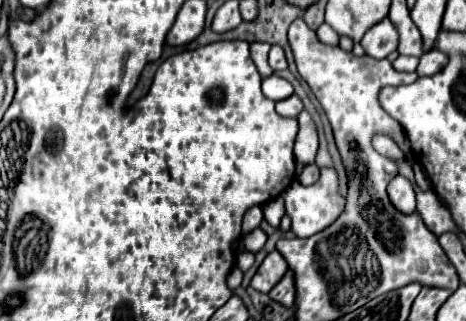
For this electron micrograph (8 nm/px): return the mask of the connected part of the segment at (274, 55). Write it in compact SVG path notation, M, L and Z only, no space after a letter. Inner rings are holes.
M272 45L268 63L270 63L270 67L272 67L274 71L282 71L282 69L288 67L288 65L286 65L286 57L284 57L284 49L282 49L280 45Z

